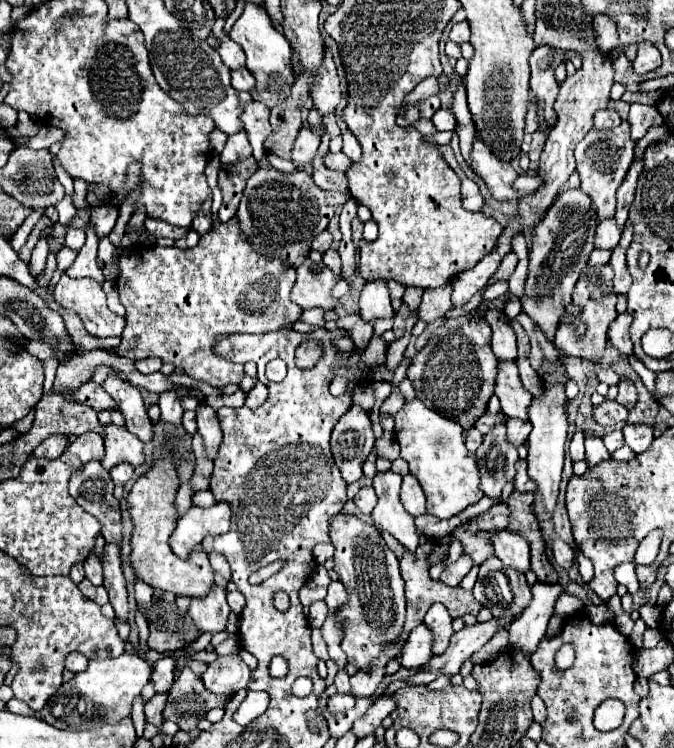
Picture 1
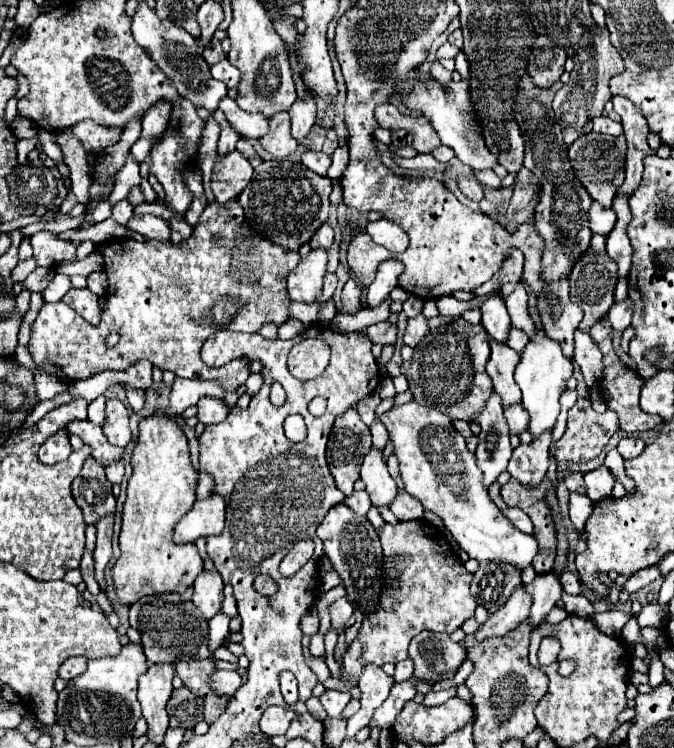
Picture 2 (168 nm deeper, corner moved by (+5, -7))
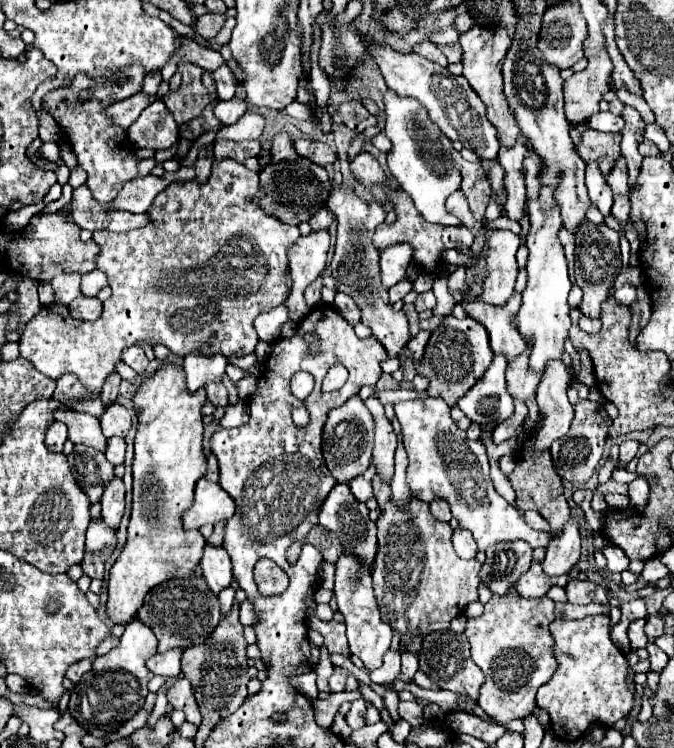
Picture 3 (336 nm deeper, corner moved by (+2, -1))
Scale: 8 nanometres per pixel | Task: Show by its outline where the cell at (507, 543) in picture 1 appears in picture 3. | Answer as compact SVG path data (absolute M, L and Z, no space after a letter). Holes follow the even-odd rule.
M416 398L416 400L408 400L408 402L398 402L398 404L394 404L394 412L402 426L402 442L404 442L408 460L410 460L408 472L406 472L406 482L418 500L432 502L434 498L444 498L450 504L452 516L458 520L460 528L466 528L472 532L472 536L478 544L478 550L486 550L488 546L494 546L498 542L516 542L516 540L524 540L526 544L530 544L530 548L540 548L540 546L546 548L548 546L550 534L530 528L524 522L524 518L520 516L518 508L510 506L494 490L492 480L490 480L490 464L488 464L484 444L480 440L466 438L466 432L460 430L454 424L454 420L450 418L450 406L442 398Z

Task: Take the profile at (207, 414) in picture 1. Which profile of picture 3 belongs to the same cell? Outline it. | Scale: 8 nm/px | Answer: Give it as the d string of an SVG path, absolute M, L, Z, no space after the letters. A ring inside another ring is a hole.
M206 384L206 396L214 406L228 406L228 390L224 384Z

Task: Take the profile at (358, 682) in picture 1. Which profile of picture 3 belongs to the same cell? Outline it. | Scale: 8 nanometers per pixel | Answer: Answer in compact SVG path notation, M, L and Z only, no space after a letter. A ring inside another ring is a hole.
M372 480L374 496L382 510L378 526L378 556L372 570L372 586L382 614L382 622L400 632L402 644L414 636L426 636L432 630L450 628L452 618L460 616L466 606L478 600L478 560L462 560L452 546L452 528L430 514L426 502L412 498L410 506L400 510L388 502L390 488Z

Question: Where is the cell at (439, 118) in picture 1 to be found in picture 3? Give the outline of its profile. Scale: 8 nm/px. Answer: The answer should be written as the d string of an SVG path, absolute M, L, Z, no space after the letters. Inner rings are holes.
M370 46L370 54L376 58L376 64L380 66L380 72L392 92L398 96L410 96L416 98L428 112L430 120L440 126L440 130L454 142L462 140L466 146L470 146L480 160L496 160L498 156L498 138L494 124L486 118L486 106L480 100L480 96L472 90L472 86L466 82L464 76L454 76L448 72L448 68L442 68L436 62L430 62L418 54L400 54L392 50L390 46Z

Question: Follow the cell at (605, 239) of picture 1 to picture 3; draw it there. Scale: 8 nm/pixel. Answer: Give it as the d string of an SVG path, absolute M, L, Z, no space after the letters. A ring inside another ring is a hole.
M598 164L586 166L586 188L588 188L588 196L590 196L592 204L598 206L602 216L608 216L610 208L612 208L612 192L610 192L610 186L606 184L602 172L598 172Z

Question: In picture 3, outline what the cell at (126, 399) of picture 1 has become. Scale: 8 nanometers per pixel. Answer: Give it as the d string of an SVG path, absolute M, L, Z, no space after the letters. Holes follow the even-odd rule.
M118 402L106 408L100 422L102 422L102 432L106 438L112 438L112 436L126 438L126 434L130 432L130 412Z

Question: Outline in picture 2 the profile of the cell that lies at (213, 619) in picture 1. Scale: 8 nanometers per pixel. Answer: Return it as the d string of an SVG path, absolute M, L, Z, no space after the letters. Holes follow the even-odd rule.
M203 570L193 584L193 602L205 618L213 618L221 610L223 580L217 570Z

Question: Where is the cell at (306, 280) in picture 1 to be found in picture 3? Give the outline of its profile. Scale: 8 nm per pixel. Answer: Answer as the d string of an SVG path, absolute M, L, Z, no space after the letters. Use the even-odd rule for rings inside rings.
M326 230L312 232L310 236L300 236L296 244L290 246L290 276L292 276L292 292L286 300L290 314L294 320L304 318L310 308L304 302L304 290L324 272L326 256L328 256L330 236Z

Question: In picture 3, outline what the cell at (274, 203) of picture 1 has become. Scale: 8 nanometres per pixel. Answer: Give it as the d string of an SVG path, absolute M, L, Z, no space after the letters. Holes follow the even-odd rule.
M308 158L298 160L282 160L282 162L270 162L260 170L260 206L266 214L276 216L280 222L288 226L298 226L302 222L308 222L318 210L326 206L326 200L330 196L330 178L328 172L310 162Z

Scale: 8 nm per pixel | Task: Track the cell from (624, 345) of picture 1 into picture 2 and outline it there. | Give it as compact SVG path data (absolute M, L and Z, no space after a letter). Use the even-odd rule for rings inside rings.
M631 298L615 302L607 312L607 318L615 332L623 332L631 324Z

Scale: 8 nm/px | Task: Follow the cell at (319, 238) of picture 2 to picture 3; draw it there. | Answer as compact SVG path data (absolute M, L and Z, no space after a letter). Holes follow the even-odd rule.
M324 208L322 212L318 212L318 216L310 218L308 224L312 230L328 230L332 226L332 222L334 222L334 216Z

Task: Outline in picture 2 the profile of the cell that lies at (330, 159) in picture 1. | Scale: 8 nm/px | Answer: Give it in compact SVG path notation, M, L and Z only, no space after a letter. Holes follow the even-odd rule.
M307 150L307 152L301 156L301 162L303 162L309 170L313 170L313 172L317 172L317 174L325 174L327 168L331 166L331 158L329 158L327 154L323 154L323 152L313 152L313 150Z

